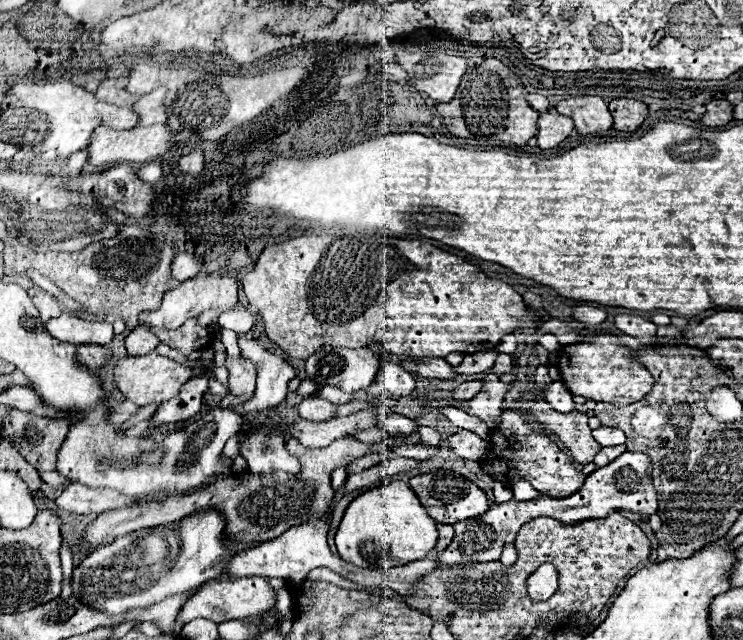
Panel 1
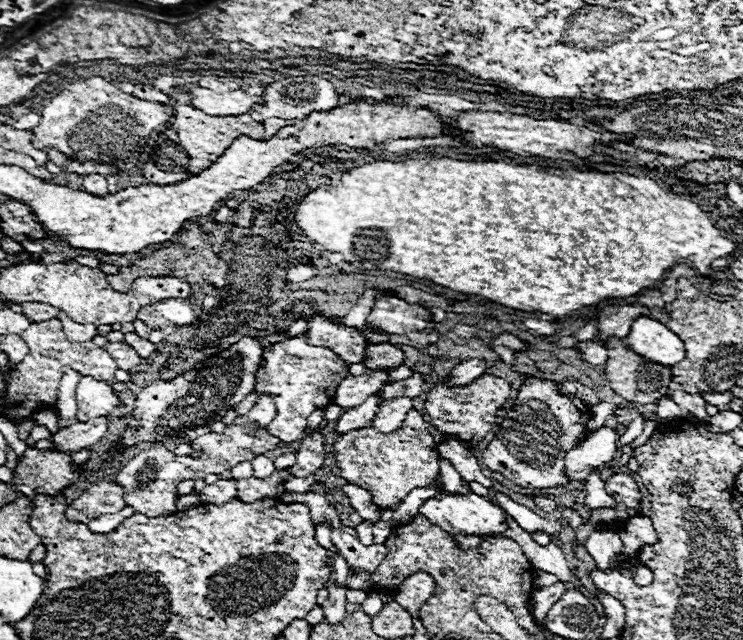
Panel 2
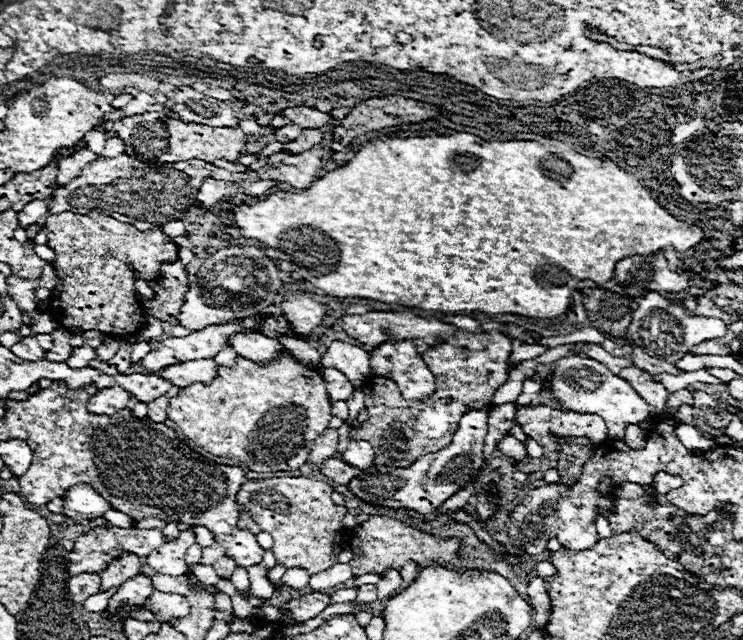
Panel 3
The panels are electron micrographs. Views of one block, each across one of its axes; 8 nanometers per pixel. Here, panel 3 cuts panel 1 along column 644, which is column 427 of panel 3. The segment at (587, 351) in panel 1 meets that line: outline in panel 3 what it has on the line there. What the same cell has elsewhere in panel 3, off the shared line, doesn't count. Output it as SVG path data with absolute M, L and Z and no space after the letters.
M412 340L382 342L370 352L370 368L378 376L392 378L406 400L420 400L434 392L434 376L422 362Z

